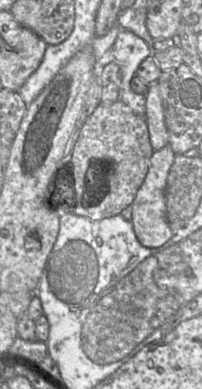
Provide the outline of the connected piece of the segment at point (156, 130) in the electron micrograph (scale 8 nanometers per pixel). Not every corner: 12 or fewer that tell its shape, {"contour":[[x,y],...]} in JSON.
{"contour":[[157,82],[148,85],[144,119],[154,151],[168,145]]}

